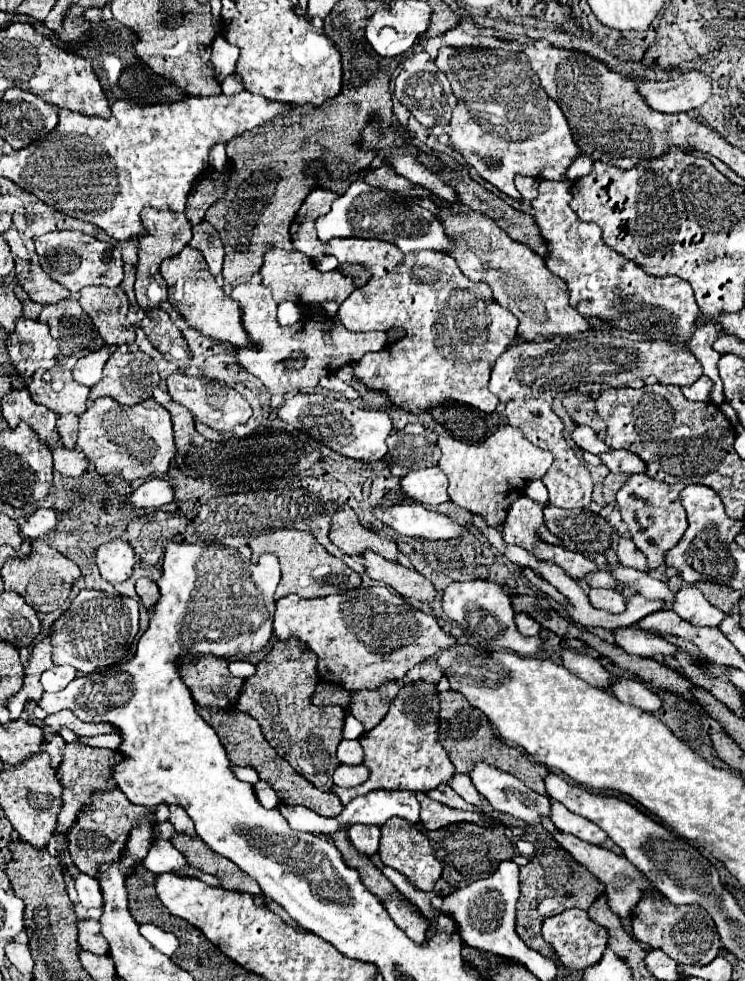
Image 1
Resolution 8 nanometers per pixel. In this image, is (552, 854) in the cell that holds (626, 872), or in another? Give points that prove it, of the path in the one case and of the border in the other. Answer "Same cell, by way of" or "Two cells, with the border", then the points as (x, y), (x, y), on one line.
Two cells, with the border (560, 847), (567, 849), (578, 863), (587, 867), (588, 871), (595, 878), (602, 881), (606, 886), (605, 894)

